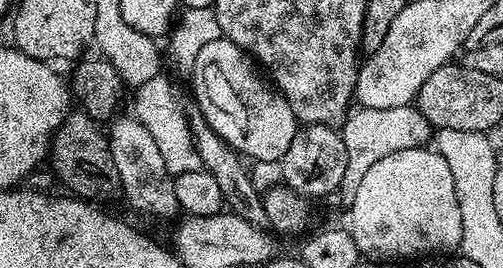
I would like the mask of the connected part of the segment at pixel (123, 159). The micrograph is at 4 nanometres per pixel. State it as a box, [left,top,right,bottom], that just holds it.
[107,116,180,218]

